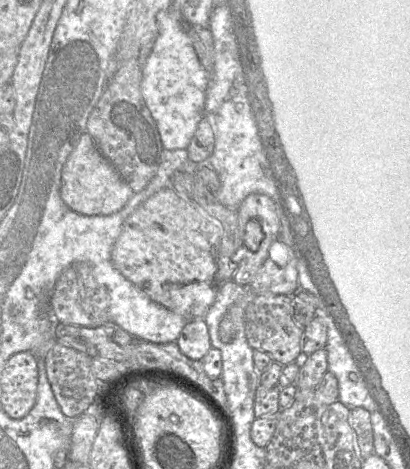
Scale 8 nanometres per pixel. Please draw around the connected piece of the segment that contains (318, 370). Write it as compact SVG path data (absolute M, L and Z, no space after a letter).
M326 349L315 351L309 356L301 352L295 363L300 367L295 382L298 390L315 390L328 372Z

